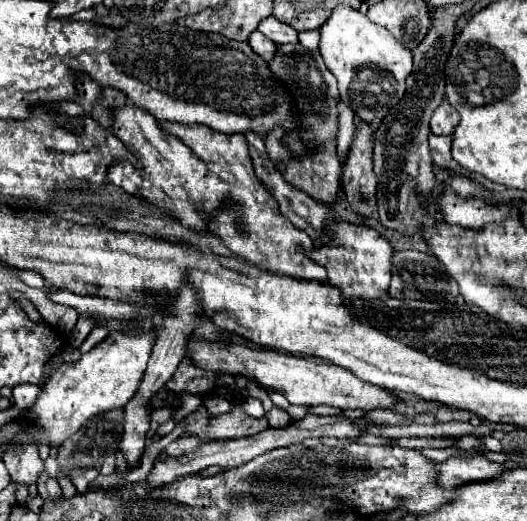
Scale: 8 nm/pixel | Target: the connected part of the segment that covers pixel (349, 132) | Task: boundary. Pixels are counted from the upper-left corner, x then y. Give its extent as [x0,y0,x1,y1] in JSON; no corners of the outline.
[337,100,355,166]

